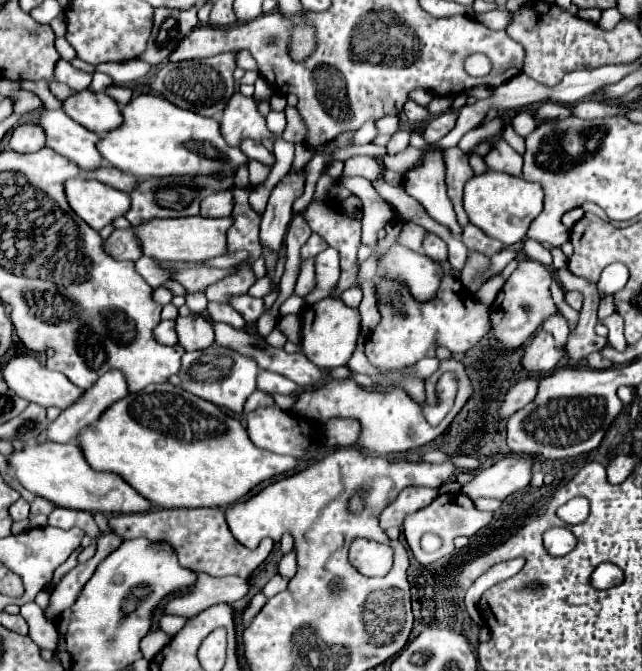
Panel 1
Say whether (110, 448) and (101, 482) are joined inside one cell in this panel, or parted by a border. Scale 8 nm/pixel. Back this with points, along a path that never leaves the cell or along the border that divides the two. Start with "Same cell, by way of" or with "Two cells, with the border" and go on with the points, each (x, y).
Two cells, with the border (77, 441), (93, 469), (120, 475), (135, 491), (138, 491), (145, 499), (151, 501), (154, 508)

